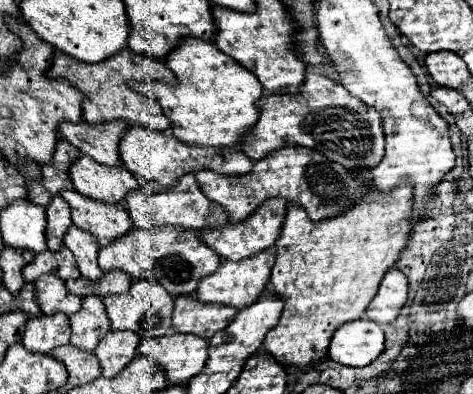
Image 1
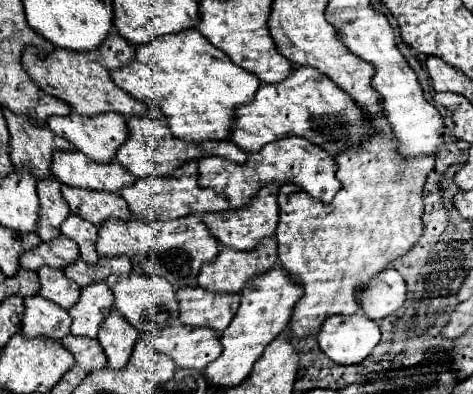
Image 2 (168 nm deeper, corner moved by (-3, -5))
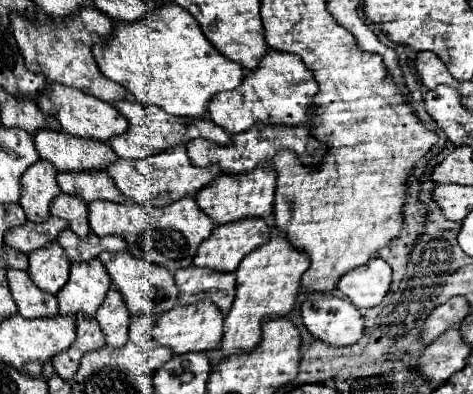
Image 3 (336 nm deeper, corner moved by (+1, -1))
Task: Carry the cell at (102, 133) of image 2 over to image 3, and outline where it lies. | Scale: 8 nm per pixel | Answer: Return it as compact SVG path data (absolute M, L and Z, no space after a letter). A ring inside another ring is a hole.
M50 84L48 90L44 90L40 100L36 100L36 102L44 114L54 116L60 122L62 130L76 136L76 138L108 142L112 136L124 134L124 130L128 130L128 122L118 114L118 110L112 104L92 98L90 94L84 94L80 90L72 90L72 88L60 86L60 84Z

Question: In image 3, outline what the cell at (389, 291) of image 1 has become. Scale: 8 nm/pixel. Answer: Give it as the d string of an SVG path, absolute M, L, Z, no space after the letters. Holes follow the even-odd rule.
M376 256L366 266L344 274L344 278L340 278L338 282L338 290L348 296L358 310L368 310L378 306L386 298L390 284L392 268Z

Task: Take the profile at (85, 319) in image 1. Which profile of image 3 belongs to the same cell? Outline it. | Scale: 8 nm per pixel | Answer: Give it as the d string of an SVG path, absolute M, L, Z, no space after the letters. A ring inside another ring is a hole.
M102 262L76 264L70 268L70 278L56 294L60 316L84 314L92 318L110 290L110 278Z

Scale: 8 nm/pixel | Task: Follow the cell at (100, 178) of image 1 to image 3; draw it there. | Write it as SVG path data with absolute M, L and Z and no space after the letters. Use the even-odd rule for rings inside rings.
M42 130L34 144L40 158L54 164L58 172L96 172L118 160L108 142L80 142L64 132Z

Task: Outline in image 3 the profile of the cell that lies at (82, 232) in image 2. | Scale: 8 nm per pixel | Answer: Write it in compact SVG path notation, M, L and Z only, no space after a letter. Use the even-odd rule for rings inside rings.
M60 194L52 206L50 206L50 214L68 220L70 230L78 236L78 238L86 238L90 234L90 226L88 226L88 212L86 212L86 204L80 202L78 198L72 198L68 194Z

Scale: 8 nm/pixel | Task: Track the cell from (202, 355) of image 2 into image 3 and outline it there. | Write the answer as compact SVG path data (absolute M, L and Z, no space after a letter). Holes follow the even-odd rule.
M196 302L192 306L176 306L168 314L164 314L156 324L154 324L154 338L170 348L174 354L186 354L186 352L210 352L218 348L222 340L222 322L224 316L212 302Z

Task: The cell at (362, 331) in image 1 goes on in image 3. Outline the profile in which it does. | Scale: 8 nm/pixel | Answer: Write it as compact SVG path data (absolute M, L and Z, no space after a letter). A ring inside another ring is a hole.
M310 294L302 304L304 326L330 346L352 346L364 338L364 316L352 302L336 294Z

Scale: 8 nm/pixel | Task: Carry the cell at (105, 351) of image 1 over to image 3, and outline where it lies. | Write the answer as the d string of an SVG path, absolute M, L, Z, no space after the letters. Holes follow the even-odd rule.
M112 286L106 300L102 302L100 310L96 312L96 320L106 336L106 344L110 348L122 348L128 340L128 324L130 314L124 310L124 300L120 298L120 292Z

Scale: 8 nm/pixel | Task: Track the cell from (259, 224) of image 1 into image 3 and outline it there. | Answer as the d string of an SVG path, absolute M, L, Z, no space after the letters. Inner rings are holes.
M260 166L252 170L252 174L242 174L240 178L220 176L212 186L206 186L202 194L196 196L198 206L214 220L214 224L230 224L240 218L270 218L274 210L274 188L276 188L276 172L274 166Z

